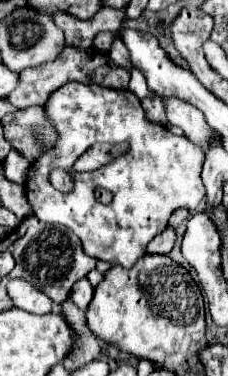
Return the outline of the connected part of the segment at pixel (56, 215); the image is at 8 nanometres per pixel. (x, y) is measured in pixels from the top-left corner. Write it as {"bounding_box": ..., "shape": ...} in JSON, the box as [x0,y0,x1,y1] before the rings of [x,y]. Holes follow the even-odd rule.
{"bounding_box":[25,83,205,269],"shape":[[[67,83],[59,87],[57,91],[51,93],[47,99],[45,115],[49,123],[57,131],[57,139],[53,141],[53,147],[47,149],[27,171],[25,179],[25,191],[29,205],[33,207],[33,215],[39,217],[39,221],[49,223],[49,225],[63,225],[69,227],[83,243],[83,251],[93,257],[93,259],[103,259],[111,265],[119,263],[121,267],[129,269],[135,265],[135,261],[145,255],[147,243],[159,235],[171,217],[171,213],[177,207],[185,207],[189,211],[197,211],[201,205],[201,199],[205,197],[205,187],[201,181],[201,167],[203,167],[203,151],[197,149],[197,145],[191,145],[187,137],[179,137],[175,133],[169,133],[167,127],[151,123],[141,107],[141,101],[135,93],[127,89],[111,89],[103,85],[83,85],[83,83]],[[95,141],[105,141],[105,143],[127,143],[127,151],[119,153],[113,163],[103,165],[101,169],[89,171],[89,173],[79,173],[73,171],[73,163],[95,143]],[[53,169],[63,169],[71,175],[73,179],[73,189],[69,193],[57,191],[51,181],[49,173]],[[97,189],[107,189],[113,193],[113,201],[109,205],[103,205],[97,201],[95,191]]]}

